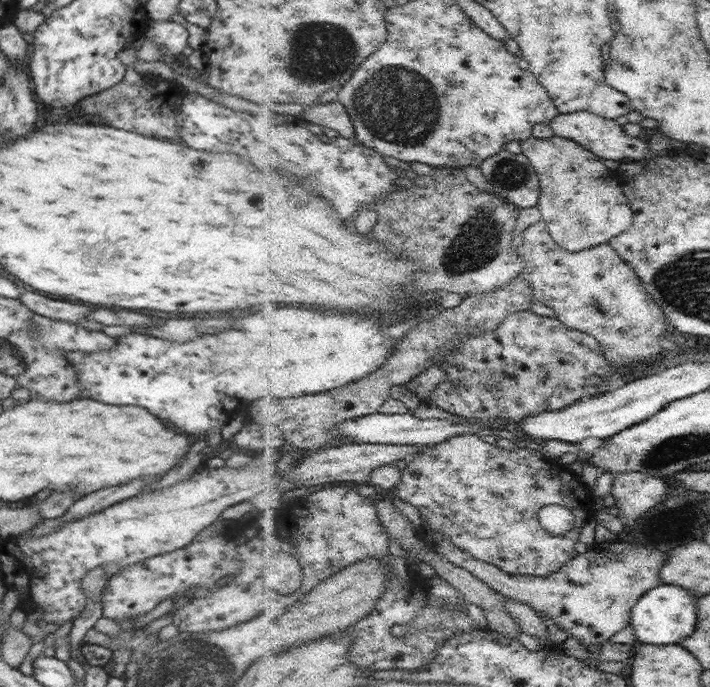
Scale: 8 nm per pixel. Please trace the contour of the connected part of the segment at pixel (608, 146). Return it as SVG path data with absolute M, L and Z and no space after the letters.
M578 111L575 113L561 113L551 122L555 134L564 138L577 140L580 144L586 145L590 150L599 154L603 159L624 160L647 160L648 156L653 158L655 152L651 149L649 142L639 137L632 137L628 127L618 124L616 119L600 116L590 111Z

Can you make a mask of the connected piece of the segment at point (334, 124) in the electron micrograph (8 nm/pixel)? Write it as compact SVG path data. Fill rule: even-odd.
M341 100L330 103L318 103L309 108L296 109L302 118L308 121L338 131L342 136L350 139L358 138L357 125L349 113L349 108Z

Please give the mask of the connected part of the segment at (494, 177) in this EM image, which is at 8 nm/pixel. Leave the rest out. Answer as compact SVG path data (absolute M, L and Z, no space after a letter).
M506 149L481 166L496 187L496 194L520 208L539 206L543 196L541 176L526 154L515 154Z

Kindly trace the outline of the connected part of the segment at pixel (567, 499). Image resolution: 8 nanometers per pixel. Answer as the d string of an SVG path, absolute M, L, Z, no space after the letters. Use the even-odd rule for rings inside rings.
M464 433L450 437L436 445L421 445L423 452L403 471L403 479L395 495L412 504L426 517L433 530L442 531L444 536L476 558L490 561L516 575L550 576L560 572L579 553L576 544L582 536L582 528L594 518L596 498L580 475L561 462L547 459L541 453L524 447L501 448L490 444L476 433ZM549 504L566 505L578 517L578 529L573 534L554 536L542 524L540 511Z

